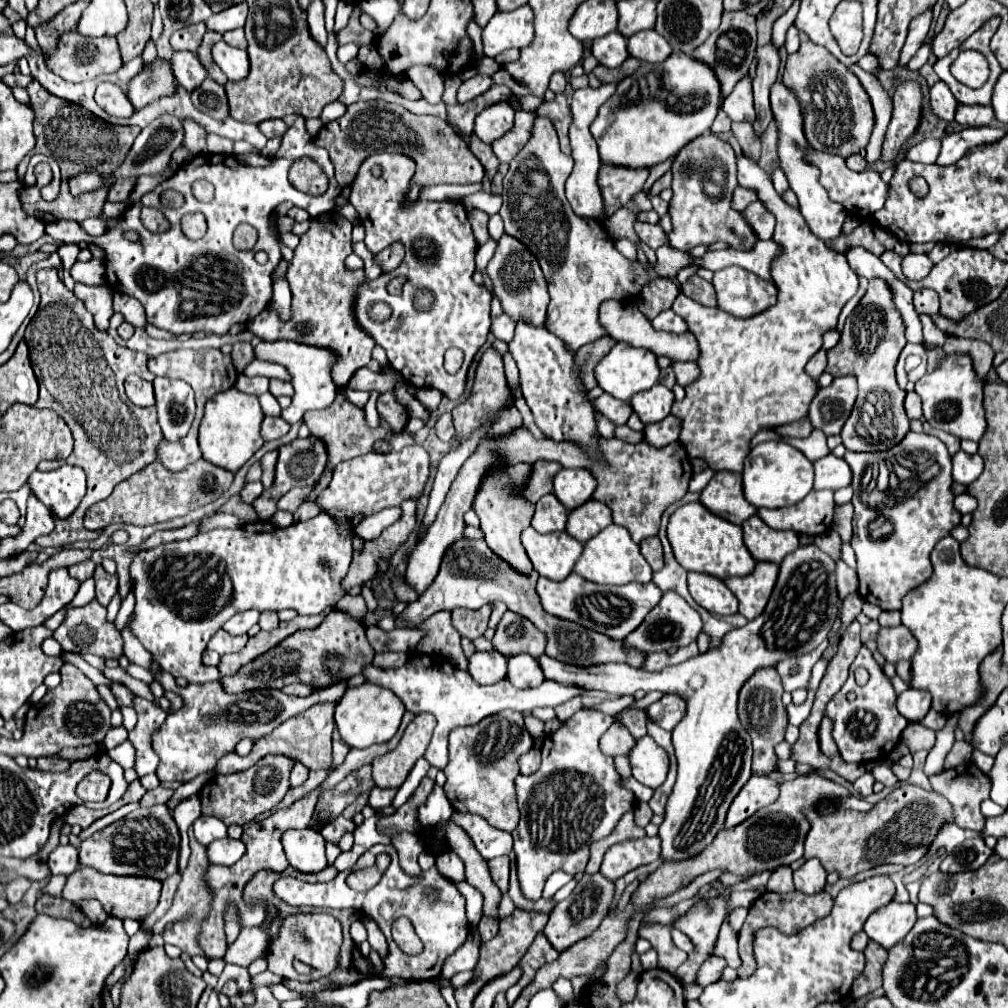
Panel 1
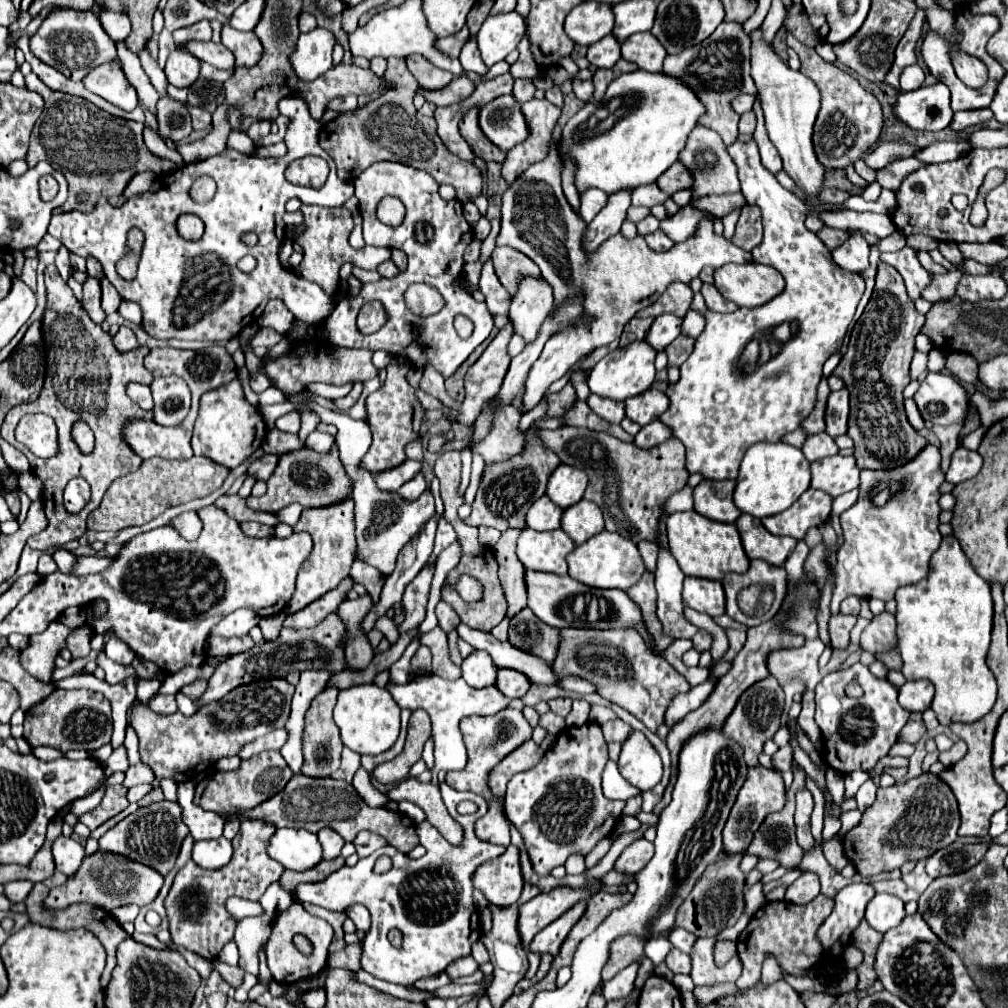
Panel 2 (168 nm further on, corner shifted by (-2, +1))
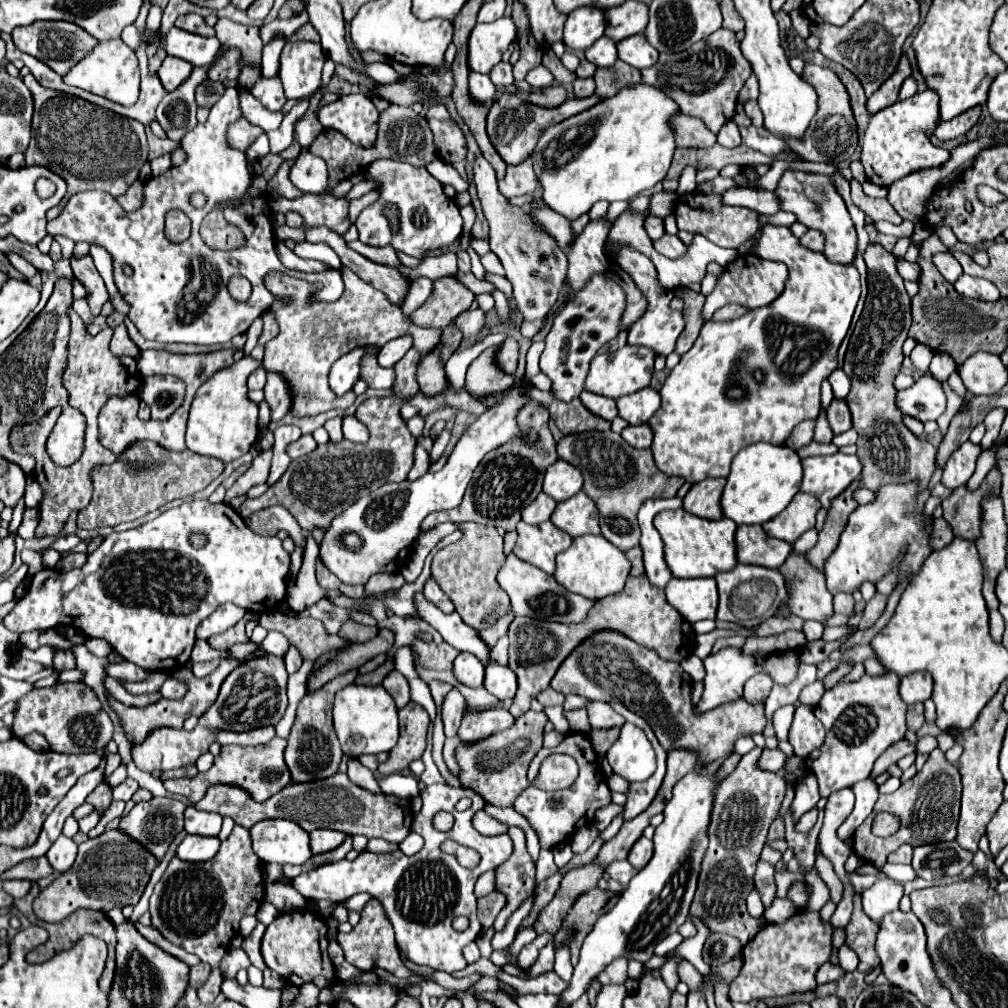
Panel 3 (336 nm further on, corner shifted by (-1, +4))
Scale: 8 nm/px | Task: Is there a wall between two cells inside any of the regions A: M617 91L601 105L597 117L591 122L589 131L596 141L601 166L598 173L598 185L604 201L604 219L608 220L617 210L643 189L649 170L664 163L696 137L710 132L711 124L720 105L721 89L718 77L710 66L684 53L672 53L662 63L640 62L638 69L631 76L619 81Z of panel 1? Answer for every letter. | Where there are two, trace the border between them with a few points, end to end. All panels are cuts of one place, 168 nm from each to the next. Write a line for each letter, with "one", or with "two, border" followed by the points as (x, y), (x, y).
A: two, border (601, 164), (618, 165), (628, 168), (646, 167), (649, 169)

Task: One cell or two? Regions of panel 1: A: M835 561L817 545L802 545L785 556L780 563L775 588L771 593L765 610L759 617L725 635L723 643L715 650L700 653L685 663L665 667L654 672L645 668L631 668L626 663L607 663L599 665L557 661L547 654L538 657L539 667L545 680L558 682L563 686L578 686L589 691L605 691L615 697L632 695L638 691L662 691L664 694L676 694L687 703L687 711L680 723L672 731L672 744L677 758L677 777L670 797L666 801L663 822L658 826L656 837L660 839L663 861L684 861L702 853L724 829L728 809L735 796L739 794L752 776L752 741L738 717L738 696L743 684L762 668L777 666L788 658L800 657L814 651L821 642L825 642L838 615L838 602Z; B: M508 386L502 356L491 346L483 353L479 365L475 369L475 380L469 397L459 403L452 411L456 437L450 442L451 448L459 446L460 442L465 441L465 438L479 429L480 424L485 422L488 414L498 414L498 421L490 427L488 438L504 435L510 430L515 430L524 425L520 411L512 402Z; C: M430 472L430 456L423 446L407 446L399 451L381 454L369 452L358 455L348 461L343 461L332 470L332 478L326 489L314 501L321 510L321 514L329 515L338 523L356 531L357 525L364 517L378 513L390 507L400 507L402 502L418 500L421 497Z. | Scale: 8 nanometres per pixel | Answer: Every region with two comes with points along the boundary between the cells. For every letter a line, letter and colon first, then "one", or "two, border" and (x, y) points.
A: one
B: one
C: one

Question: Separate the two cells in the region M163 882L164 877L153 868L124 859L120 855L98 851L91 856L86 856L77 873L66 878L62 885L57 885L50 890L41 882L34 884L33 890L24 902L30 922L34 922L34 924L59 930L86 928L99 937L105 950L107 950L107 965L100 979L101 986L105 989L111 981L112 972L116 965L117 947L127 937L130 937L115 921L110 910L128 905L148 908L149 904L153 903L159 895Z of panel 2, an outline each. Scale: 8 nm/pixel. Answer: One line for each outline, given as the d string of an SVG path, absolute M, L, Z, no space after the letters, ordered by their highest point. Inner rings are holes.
M98 851L84 858L74 876L66 878L62 885L51 888L45 906L53 910L79 903L91 904L105 911L128 905L148 908L149 904L153 903L159 895L163 882L164 877L153 868L124 859L120 855Z
M34 884L33 890L28 894L27 899L25 899L26 912L30 918L30 922L34 924L41 924L47 926L48 928L56 928L59 930L70 930L74 928L86 928L91 932L94 932L99 940L103 943L105 950L107 950L106 957L106 969L103 971L100 983L103 989L107 987L109 981L112 978L112 972L116 965L116 950L121 942L125 941L129 934L122 928L122 926L115 921L110 911L105 911L102 908L96 908L91 906L91 904L79 903L67 906L67 908L53 910L45 906L47 895L49 895L50 889L47 888L45 884Z

